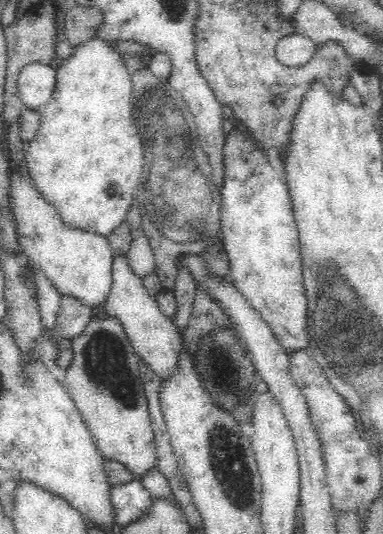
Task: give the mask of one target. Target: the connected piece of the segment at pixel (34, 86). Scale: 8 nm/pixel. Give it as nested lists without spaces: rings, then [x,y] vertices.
[[[31,62],[18,75],[18,94],[24,107],[41,110],[53,100],[57,70],[50,64]]]

